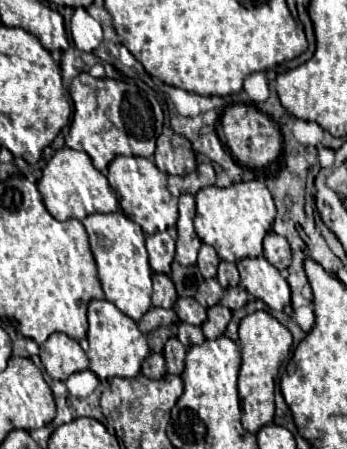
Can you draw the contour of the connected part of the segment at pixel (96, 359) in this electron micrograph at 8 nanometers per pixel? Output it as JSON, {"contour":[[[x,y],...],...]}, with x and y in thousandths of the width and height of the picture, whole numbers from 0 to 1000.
{"contour":[[[294,666],[294,670],[259,670],[254,679],[254,800],[259,800],[259,826],[282,835],[288,849],[323,844],[323,840],[392,840],[403,831],[409,804],[432,791],[421,751],[398,733],[398,724],[363,706],[329,675]]]}

